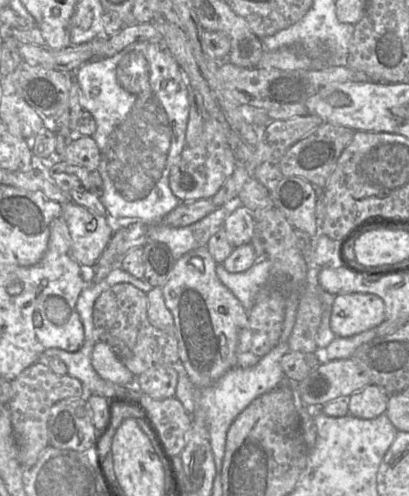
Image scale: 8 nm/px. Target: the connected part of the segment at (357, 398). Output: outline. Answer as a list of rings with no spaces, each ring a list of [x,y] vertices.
[[[370,384],[349,397],[349,414],[360,419],[373,419],[387,410],[389,394],[378,385]]]

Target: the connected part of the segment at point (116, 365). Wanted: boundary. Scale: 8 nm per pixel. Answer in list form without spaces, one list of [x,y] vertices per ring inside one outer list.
[[[99,340],[94,345],[91,363],[98,375],[106,381],[119,385],[134,383],[134,374],[129,371],[104,341]]]

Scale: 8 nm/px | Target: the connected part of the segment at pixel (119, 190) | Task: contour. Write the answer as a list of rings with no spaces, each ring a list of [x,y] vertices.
[[[135,42],[113,56],[87,61],[73,73],[73,77],[80,87],[81,107],[90,112],[96,122],[96,131],[91,137],[100,151],[97,171],[104,188],[100,200],[107,210],[107,217],[116,228],[125,228],[137,221],[149,225],[148,239],[167,244],[175,260],[191,250],[206,246],[209,238],[223,226],[233,204],[218,206],[188,226],[171,227],[162,223],[165,216],[181,204],[181,200],[170,188],[169,173],[186,146],[185,136],[189,118],[188,82],[169,50],[162,42]]]

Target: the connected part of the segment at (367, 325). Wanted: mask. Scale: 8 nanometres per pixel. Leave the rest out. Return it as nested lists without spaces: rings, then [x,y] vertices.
[[[339,294],[333,303],[330,326],[336,337],[351,337],[380,326],[385,319],[385,303],[376,294]]]

